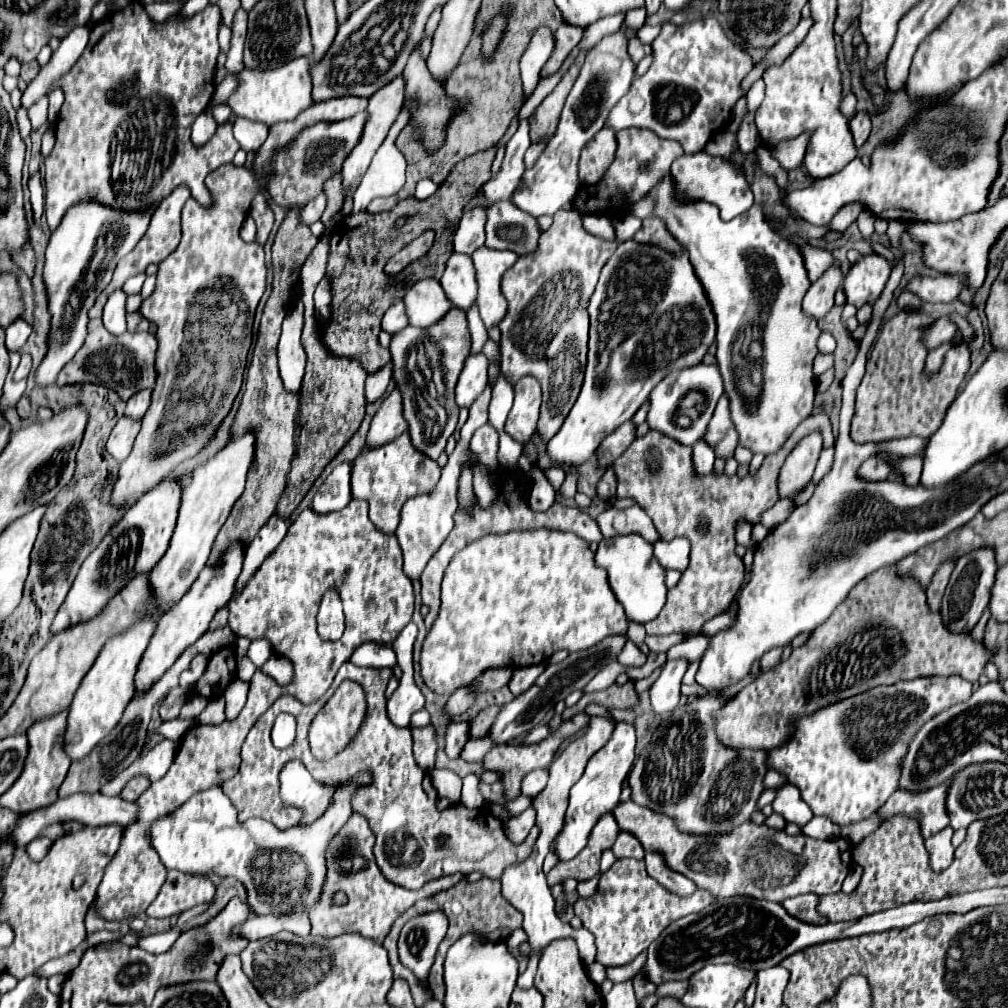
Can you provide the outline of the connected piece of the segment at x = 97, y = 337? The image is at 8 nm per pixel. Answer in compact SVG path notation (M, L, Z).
M90 320L84 346L62 368L56 384L58 386L82 384L82 382L104 384L106 388L116 390L122 400L128 400L138 390L154 386L154 382L156 382L156 370L154 370L156 346L158 346L156 336L152 332L136 332L136 334L126 332L122 336L114 336L104 328L102 320Z

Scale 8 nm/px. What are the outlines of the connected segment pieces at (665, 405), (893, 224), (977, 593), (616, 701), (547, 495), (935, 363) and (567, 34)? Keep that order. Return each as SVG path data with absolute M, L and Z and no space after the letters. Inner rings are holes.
M696 364L696 366L690 366L690 368L684 368L684 370L676 370L674 374L668 374L668 378L664 378L650 394L650 412L648 412L648 424L650 428L654 430L660 430L662 434L686 444L686 446L692 446L700 440L700 436L704 434L706 426L708 426L708 420L714 412L714 406L718 402L718 398L722 396L724 392L724 384L722 384L722 376L720 376L720 370L718 370L718 364ZM690 390L700 390L704 396L706 396L706 410L696 418L692 420L688 426L682 426L676 418L676 410L682 402L682 398L690 392Z
M888 220L888 238L890 238L890 244L894 246L894 248L898 248L900 246L900 236L902 236L902 232L906 232L906 228L908 228L908 224L910 222L906 222L906 220Z
M990 548L974 550L956 560L954 572L950 576L950 582L948 582L948 588L940 606L942 624L946 626L946 630L950 630L950 634L968 634L976 626L976 622L980 620L982 612L988 606L990 586L994 584L994 572L996 572L996 560Z
M628 680L624 686L618 686L618 684L614 684L614 686L610 686L608 690L604 690L604 692L590 692L590 694L584 694L580 700L578 700L578 704L576 706L572 706L572 708L566 708L564 710L564 720L566 718L570 718L570 716L574 716L574 714L578 714L578 712L586 712L586 706L588 704L600 704L600 706L604 706L604 708L608 708L608 710L614 710L614 708L634 708L634 706L638 706L638 702L640 702L640 696L638 696L638 692L636 692L636 688L634 688L634 680Z
M538 468L530 472L531 487L527 494L528 506L535 512L544 512L554 504L554 487Z
M942 344L942 346L938 346L936 350L928 352L926 366L924 366L924 370L926 370L928 374L932 374L932 372L938 372L938 370L940 370L940 366L942 366L942 362L944 362L944 356L946 356L946 352L950 350L950 346L952 346L952 344Z
M560 26L554 36L556 36L556 50L552 52L552 56L548 58L548 62L544 64L540 76L546 76L546 74L552 74L560 68L560 64L564 62L564 58L570 54L570 50L580 42L582 38L582 28L576 28L576 26Z

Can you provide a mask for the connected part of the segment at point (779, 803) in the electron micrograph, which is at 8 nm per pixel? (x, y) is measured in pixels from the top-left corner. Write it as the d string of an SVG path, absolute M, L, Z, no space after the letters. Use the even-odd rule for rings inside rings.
M790 782L776 788L772 808L774 808L774 812L782 814L788 822L796 822L798 826L804 826L814 816L810 812L810 808L806 806L806 802L800 800L800 790L796 786L792 786Z

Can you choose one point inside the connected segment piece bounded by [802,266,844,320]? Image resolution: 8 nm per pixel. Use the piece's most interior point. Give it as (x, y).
(819, 299)

